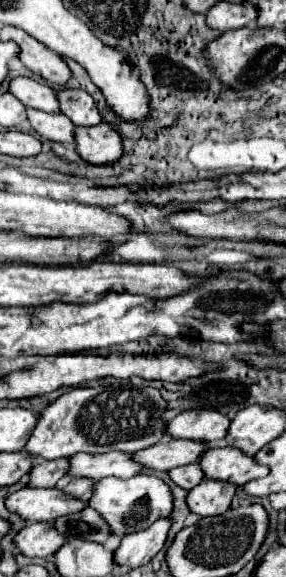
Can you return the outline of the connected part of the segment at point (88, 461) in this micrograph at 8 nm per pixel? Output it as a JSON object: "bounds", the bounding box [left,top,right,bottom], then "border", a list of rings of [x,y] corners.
{"bounds":[67,452,143,480],"border":[[[107,452],[103,456],[95,454],[75,454],[69,458],[67,474],[73,478],[91,478],[101,480],[106,477],[131,478],[141,474],[143,466],[135,464],[131,454],[125,452]]]}

